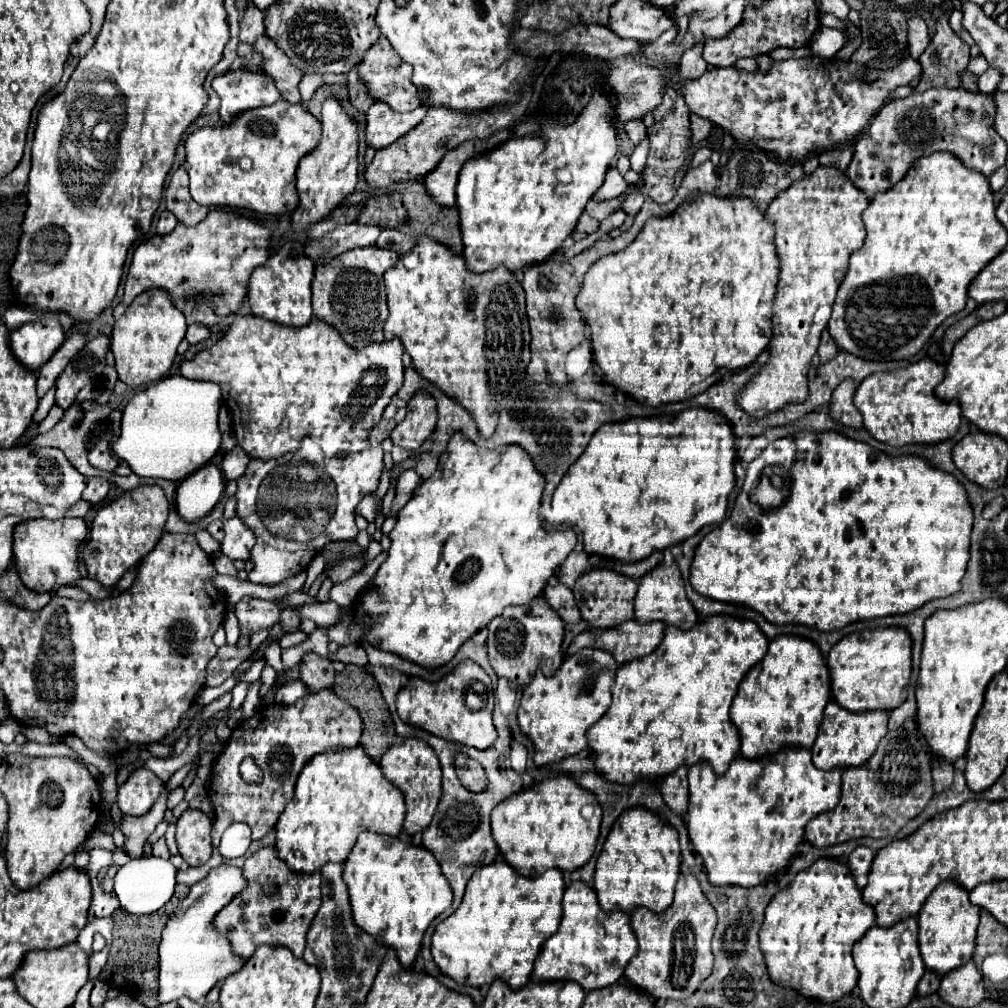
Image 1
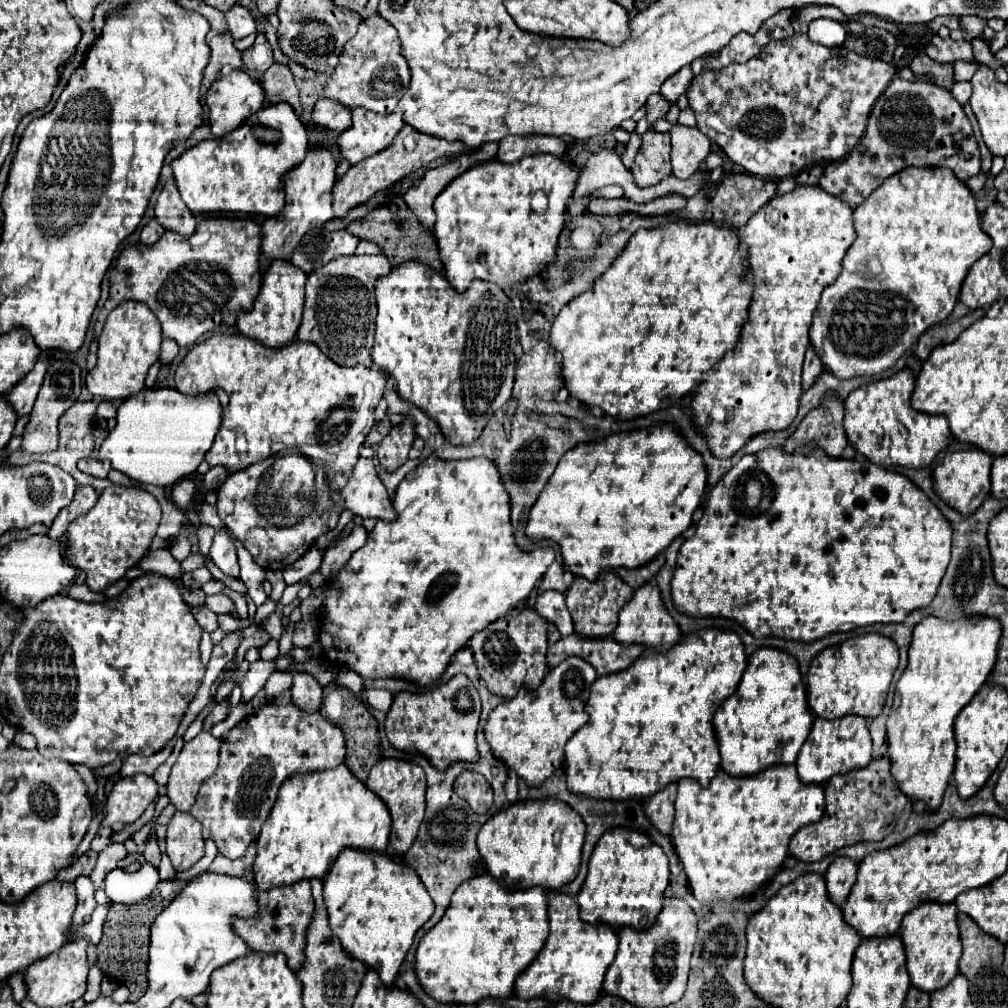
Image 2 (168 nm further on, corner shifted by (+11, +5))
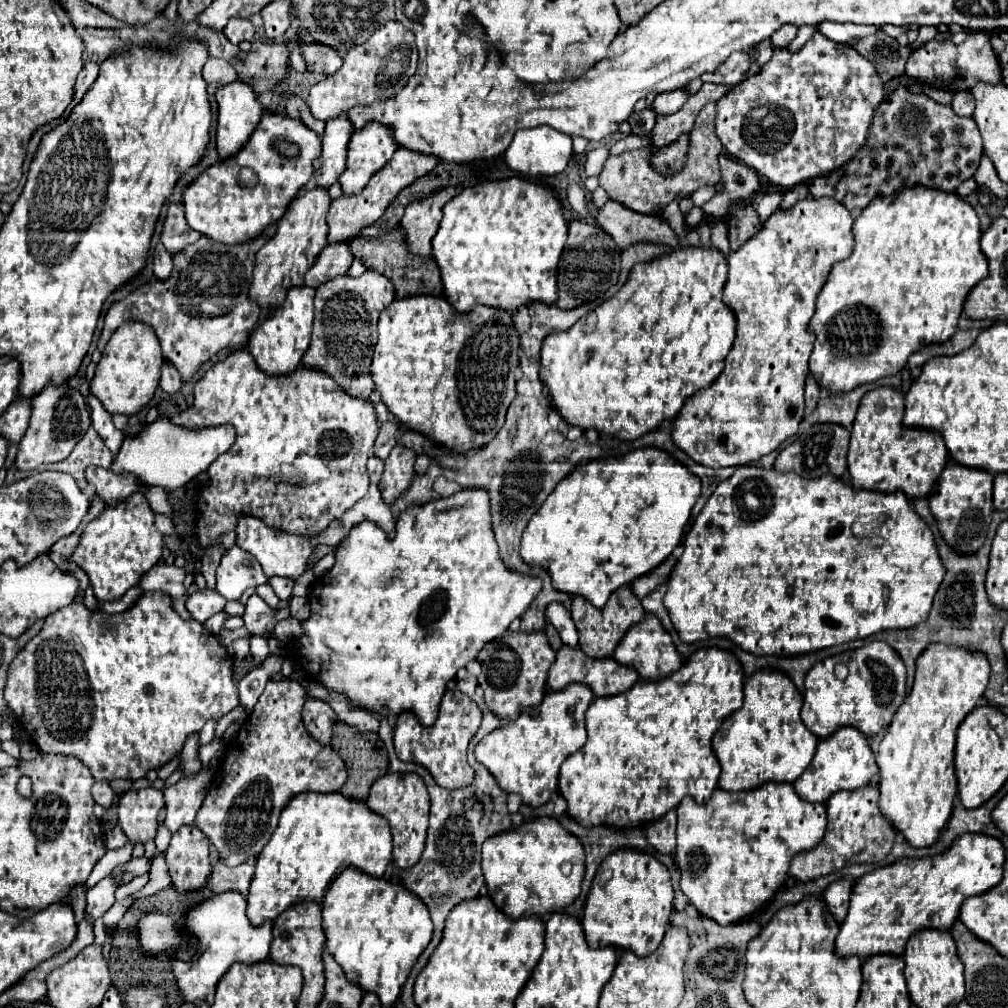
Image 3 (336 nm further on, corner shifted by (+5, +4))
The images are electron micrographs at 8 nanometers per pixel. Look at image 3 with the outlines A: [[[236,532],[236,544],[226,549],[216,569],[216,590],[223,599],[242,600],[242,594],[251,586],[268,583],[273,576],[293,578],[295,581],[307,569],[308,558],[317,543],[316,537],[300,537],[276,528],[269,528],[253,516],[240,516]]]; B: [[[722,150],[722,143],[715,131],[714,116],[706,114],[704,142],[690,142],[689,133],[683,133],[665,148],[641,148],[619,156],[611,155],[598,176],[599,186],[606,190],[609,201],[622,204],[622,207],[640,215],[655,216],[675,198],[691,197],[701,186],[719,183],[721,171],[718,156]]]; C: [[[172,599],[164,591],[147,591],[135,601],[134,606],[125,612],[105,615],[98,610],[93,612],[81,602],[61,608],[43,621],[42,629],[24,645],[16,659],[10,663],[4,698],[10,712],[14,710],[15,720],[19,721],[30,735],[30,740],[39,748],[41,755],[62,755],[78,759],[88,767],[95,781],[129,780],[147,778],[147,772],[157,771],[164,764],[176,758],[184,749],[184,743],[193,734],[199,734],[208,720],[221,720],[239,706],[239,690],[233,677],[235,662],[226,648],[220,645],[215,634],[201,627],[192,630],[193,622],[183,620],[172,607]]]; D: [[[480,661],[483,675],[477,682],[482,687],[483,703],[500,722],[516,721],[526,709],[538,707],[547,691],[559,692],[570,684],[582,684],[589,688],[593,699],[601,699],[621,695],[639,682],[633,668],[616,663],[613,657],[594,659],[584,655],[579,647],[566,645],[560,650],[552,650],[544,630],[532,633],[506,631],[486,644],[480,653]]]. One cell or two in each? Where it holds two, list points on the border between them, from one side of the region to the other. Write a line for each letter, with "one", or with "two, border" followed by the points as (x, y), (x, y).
A: two, border (235, 545), (247, 551), (259, 563), (261, 570), (268, 578)
B: two, border (690, 142), (684, 167), (672, 175), (662, 175), (648, 164), (648, 159), (655, 150)
C: one
D: two, border (556, 651), (554, 660), (547, 671), (547, 690)

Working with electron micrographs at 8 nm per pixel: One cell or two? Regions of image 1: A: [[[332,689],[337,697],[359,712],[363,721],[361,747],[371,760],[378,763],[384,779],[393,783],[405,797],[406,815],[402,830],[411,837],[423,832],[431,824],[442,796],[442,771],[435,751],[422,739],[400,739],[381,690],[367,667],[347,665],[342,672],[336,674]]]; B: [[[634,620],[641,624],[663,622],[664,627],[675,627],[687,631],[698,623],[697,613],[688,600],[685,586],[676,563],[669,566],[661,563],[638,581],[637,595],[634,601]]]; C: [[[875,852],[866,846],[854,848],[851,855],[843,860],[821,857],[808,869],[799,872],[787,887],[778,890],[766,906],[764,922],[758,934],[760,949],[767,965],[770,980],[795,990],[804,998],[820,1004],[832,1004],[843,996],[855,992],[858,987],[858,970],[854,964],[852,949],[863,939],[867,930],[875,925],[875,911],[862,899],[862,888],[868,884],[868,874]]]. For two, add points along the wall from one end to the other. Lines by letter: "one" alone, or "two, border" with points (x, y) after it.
A: two, border (401, 740), (398, 744), (392, 744), (383, 753), (379, 763)
B: one
C: two, border (845, 861), (854, 879), (854, 883), (861, 889)

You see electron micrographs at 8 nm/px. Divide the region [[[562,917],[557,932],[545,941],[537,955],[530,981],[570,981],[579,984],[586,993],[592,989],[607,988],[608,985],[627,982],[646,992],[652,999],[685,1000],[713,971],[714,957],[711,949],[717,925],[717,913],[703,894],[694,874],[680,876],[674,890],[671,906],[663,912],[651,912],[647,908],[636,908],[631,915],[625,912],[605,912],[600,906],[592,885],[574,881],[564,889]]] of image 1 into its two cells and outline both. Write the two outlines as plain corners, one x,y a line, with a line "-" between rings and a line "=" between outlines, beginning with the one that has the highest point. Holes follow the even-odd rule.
680,873
671,906
660,913
640,907
630,915
638,951
627,963
623,980
654,1000
680,1001
689,998
713,971
711,944
717,921
717,913
703,894
694,874
=
574,881
564,889
562,907
557,932
540,949
530,981
576,982
585,993
623,982
627,963
638,951
630,915
618,911
605,912
599,906
592,885
583,881

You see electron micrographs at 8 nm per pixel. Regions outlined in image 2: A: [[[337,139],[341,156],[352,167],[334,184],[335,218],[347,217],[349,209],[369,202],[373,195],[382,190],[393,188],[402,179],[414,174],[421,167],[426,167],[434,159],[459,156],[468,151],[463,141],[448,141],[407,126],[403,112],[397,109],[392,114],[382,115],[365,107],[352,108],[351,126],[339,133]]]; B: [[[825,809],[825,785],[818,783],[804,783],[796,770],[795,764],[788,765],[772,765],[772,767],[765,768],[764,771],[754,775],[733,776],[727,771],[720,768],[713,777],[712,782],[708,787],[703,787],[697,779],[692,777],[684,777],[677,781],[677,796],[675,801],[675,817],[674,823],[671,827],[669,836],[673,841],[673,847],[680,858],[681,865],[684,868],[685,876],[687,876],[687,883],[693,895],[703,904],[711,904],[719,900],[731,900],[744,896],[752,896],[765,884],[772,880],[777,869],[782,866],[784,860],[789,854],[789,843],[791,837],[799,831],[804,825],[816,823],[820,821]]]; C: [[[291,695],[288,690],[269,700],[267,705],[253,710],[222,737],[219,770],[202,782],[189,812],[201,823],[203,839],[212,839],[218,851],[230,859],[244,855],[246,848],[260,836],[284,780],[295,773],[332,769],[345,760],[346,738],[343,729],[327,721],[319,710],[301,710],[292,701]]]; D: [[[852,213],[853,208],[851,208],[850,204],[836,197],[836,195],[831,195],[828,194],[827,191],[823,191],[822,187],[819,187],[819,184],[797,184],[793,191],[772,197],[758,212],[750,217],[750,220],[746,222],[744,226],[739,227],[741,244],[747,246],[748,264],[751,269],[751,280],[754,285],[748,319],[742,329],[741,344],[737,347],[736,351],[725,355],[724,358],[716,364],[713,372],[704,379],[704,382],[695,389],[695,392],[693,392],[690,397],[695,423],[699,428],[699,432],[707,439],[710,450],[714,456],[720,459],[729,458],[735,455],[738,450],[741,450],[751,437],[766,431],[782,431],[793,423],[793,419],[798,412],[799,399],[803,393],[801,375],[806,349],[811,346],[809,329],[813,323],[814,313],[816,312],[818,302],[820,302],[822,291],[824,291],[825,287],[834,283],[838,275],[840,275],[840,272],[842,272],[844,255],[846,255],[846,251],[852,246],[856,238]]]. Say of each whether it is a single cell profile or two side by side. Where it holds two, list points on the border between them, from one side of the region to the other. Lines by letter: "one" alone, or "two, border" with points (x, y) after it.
A: two, border (406, 125), (387, 146), (362, 158), (352, 166)
B: one
C: one
D: one

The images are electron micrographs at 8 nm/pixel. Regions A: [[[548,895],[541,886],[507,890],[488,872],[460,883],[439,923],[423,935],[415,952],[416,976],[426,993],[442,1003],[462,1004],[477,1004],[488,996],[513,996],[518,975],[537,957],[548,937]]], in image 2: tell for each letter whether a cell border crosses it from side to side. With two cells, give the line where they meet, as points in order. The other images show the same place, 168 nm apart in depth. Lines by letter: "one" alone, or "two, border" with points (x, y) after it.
A: one

